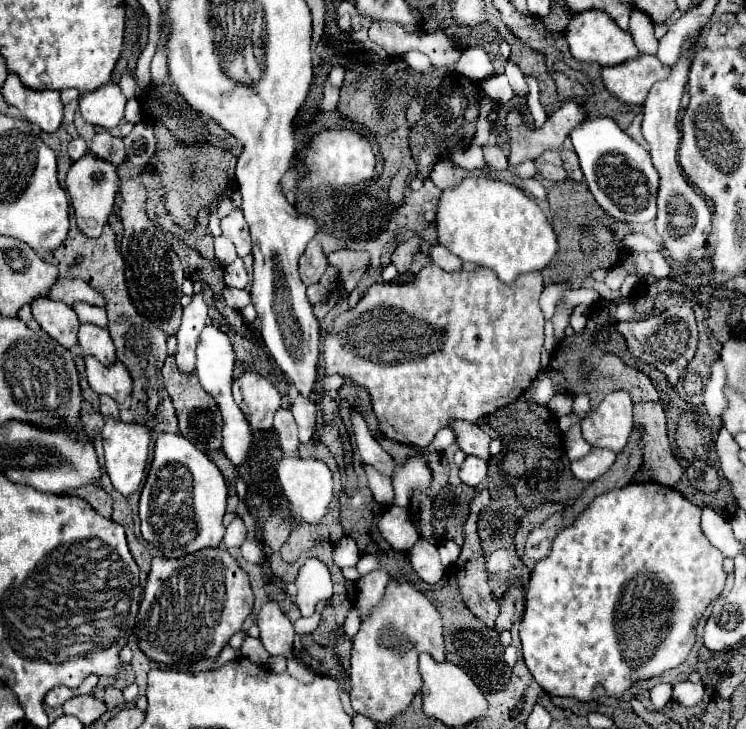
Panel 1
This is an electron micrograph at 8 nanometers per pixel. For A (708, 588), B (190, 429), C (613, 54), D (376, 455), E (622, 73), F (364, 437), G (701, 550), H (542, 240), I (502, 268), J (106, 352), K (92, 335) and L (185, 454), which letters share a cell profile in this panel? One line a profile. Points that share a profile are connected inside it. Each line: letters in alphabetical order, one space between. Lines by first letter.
A G
B
C
D F
E
H I
J K
L

